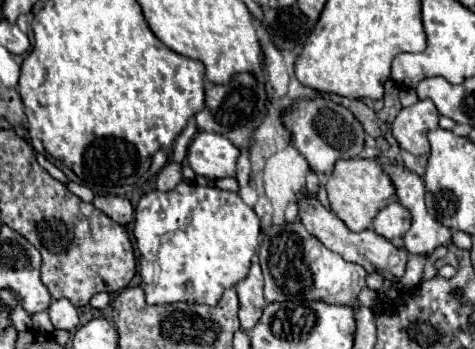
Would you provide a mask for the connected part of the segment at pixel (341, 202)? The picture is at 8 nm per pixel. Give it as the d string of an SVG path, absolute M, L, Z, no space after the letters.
M348 158L348 160L338 160L334 172L328 176L326 190L328 190L328 202L330 210L348 226L352 232L362 232L372 226L374 216L392 200L394 196L394 186L390 178L384 174L382 164L386 158L374 158L374 160L364 160L364 158Z

